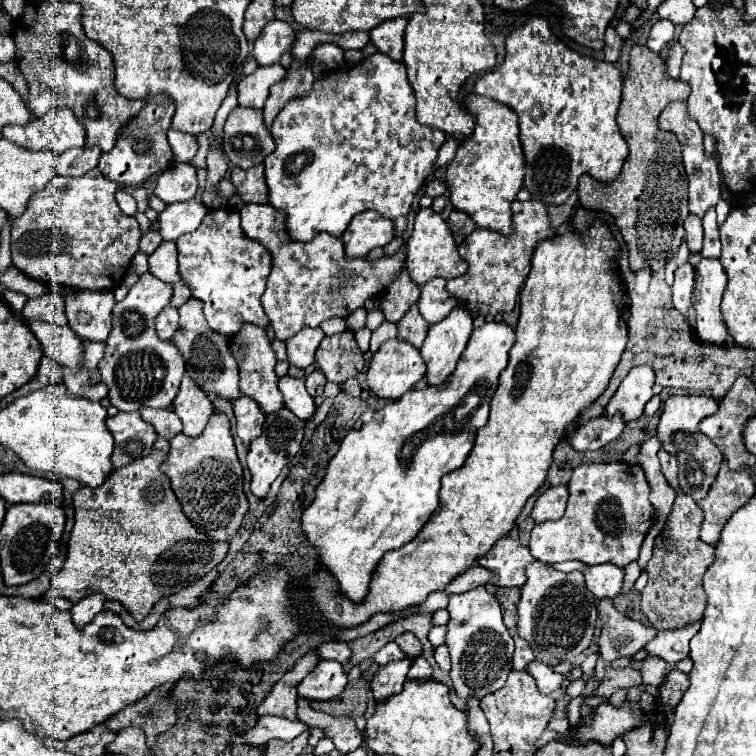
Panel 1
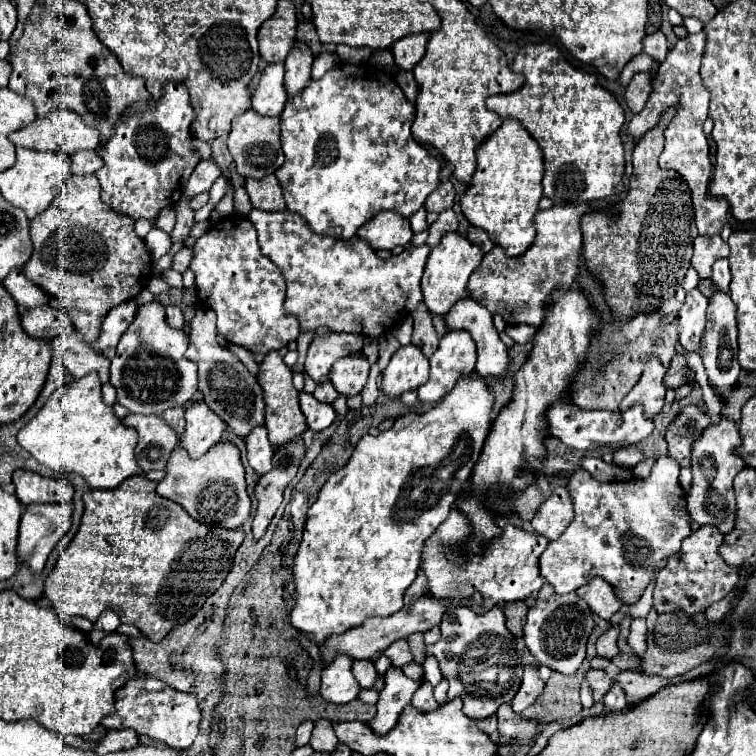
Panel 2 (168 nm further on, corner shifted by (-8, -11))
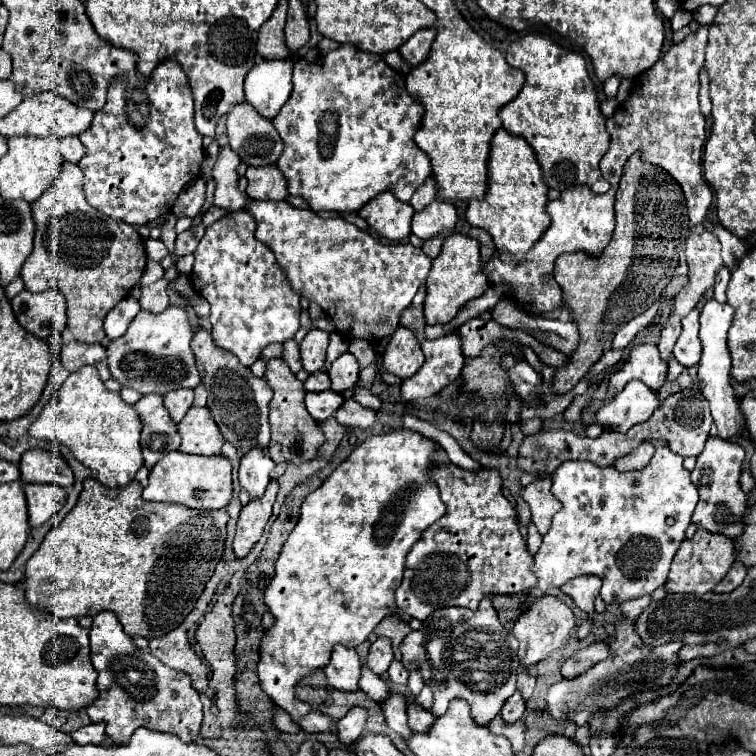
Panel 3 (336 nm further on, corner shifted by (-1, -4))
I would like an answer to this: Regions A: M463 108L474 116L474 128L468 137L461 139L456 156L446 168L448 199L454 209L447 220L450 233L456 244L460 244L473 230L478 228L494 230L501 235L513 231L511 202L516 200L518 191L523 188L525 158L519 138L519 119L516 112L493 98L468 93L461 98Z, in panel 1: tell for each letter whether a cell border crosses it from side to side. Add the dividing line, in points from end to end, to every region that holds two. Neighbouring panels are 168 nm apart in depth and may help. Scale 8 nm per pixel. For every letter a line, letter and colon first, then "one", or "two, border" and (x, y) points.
A: two, border (455, 209), (463, 211), (477, 226)

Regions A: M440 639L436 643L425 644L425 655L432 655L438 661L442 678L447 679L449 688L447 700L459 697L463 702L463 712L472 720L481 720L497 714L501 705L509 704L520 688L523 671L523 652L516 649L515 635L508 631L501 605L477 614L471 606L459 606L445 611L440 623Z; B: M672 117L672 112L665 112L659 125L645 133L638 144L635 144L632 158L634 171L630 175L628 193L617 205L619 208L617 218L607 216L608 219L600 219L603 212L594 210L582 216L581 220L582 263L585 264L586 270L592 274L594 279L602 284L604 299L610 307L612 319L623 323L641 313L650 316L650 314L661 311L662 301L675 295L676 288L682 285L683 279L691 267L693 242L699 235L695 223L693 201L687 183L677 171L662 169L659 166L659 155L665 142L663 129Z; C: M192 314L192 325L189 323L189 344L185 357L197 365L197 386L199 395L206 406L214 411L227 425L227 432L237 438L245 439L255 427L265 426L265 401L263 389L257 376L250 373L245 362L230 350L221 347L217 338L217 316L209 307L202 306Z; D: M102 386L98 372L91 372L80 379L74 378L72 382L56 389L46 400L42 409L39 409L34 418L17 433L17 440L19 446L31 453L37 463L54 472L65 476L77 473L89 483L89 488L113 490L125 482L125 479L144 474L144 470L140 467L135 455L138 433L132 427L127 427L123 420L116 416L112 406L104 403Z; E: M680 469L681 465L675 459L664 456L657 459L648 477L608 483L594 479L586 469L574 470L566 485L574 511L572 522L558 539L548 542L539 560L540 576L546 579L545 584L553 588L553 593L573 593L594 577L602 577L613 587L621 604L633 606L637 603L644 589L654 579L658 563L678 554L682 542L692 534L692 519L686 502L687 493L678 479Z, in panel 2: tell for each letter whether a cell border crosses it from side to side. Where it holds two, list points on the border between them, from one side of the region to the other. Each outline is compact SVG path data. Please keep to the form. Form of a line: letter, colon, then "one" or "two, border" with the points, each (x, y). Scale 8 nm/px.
A: one
B: one
C: one
D: one
E: one

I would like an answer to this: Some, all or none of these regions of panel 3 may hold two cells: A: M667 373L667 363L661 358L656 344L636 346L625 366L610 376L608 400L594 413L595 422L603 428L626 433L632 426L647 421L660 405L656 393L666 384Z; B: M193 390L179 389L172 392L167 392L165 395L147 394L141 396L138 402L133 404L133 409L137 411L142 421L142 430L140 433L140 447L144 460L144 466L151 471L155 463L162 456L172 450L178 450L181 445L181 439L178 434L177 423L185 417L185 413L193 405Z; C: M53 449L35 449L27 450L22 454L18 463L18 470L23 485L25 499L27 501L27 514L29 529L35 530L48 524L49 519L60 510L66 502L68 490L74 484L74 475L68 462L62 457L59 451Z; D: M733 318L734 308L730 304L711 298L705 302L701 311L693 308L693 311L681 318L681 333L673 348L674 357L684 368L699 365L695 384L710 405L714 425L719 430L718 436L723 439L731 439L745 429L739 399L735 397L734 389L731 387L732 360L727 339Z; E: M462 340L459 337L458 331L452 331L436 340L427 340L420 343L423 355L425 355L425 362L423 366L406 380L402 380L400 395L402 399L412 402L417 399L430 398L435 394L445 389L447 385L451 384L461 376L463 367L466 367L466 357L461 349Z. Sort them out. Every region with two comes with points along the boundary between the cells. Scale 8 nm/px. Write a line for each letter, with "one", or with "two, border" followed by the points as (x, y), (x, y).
A: two, border (655, 393), (642, 381), (632, 379), (619, 393), (608, 400)
B: two, border (163, 395), (164, 408), (176, 423)
C: two, border (23, 485), (54, 482), (67, 490)
D: two, border (700, 311), (698, 337), (701, 352), (698, 363)
E: one

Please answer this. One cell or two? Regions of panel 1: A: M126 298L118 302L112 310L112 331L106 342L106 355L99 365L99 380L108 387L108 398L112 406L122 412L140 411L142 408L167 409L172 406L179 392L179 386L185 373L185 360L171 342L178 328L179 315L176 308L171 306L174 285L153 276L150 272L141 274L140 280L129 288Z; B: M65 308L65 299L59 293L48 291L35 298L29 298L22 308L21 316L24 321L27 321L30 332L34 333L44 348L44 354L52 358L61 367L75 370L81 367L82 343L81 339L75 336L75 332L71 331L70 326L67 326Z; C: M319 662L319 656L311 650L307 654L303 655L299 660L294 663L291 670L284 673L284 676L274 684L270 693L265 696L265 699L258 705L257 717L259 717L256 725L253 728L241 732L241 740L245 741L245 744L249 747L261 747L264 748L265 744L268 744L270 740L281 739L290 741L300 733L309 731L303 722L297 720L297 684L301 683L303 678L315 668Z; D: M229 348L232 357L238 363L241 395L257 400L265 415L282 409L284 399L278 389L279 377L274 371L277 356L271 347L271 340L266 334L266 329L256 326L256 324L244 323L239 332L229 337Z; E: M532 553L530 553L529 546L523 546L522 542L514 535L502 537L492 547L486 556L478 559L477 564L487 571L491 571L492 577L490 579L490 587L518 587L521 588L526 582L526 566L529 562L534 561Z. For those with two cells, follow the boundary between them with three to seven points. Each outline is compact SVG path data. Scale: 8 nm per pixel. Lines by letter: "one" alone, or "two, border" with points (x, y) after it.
A: two, border (170, 306), (168, 305), (154, 320), (156, 334), (161, 339), (170, 341)
B: two, border (27, 321), (40, 320), (57, 325), (66, 325)
C: two, border (259, 717), (270, 714), (291, 720), (296, 719)
D: one
E: one

